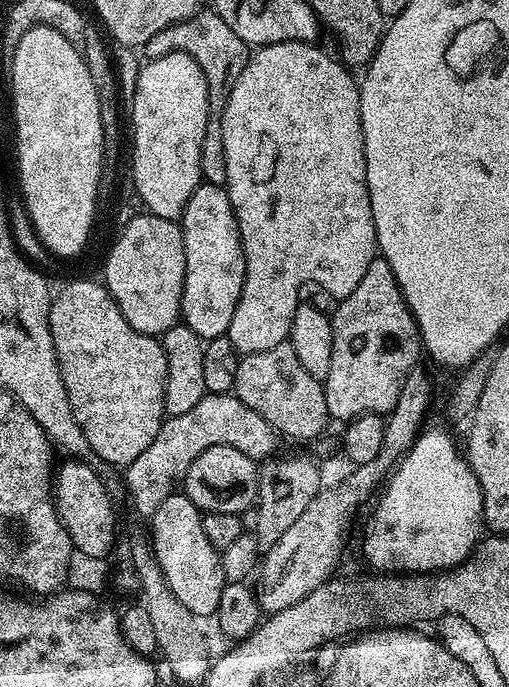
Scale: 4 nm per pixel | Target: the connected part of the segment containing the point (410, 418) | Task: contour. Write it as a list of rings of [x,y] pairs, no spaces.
[[[413,370],[404,379],[402,390],[398,394],[398,402],[392,412],[387,413],[384,421],[384,437],[381,450],[370,462],[353,467],[352,473],[341,484],[333,488],[325,487],[302,510],[290,530],[274,542],[274,546],[263,553],[262,563],[258,569],[258,599],[265,613],[271,614],[286,610],[286,606],[294,606],[294,602],[302,602],[306,594],[318,590],[333,575],[336,563],[344,552],[344,539],[348,536],[348,527],[356,516],[356,511],[364,503],[377,495],[378,489],[388,479],[393,468],[400,459],[414,446],[425,427],[424,419],[428,416],[428,407],[432,404],[432,380],[424,372]]]

